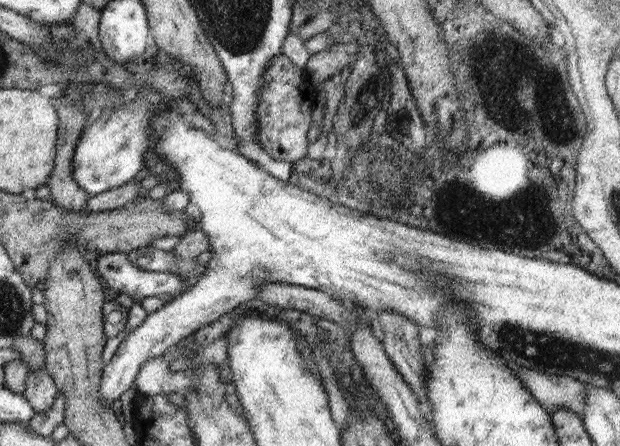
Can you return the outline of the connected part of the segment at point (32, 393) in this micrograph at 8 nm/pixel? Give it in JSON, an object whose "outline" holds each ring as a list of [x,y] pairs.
{"outline":[[[45,369],[28,370],[28,380],[26,380],[26,390],[24,390],[23,397],[34,408],[35,413],[47,411],[54,406],[57,388]]]}

